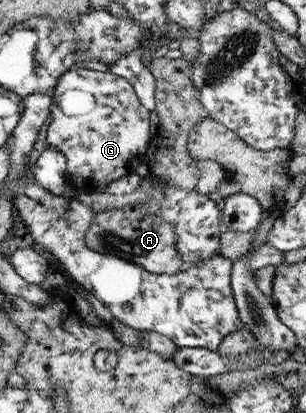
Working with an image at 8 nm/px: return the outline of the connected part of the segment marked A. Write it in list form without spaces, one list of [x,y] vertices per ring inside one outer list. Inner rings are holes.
[[[142,203],[134,207],[127,205],[96,213],[91,228],[85,233],[85,242],[90,249],[134,261],[149,272],[166,275],[174,275],[187,269],[176,241],[178,234],[174,222],[157,215],[152,216]]]

